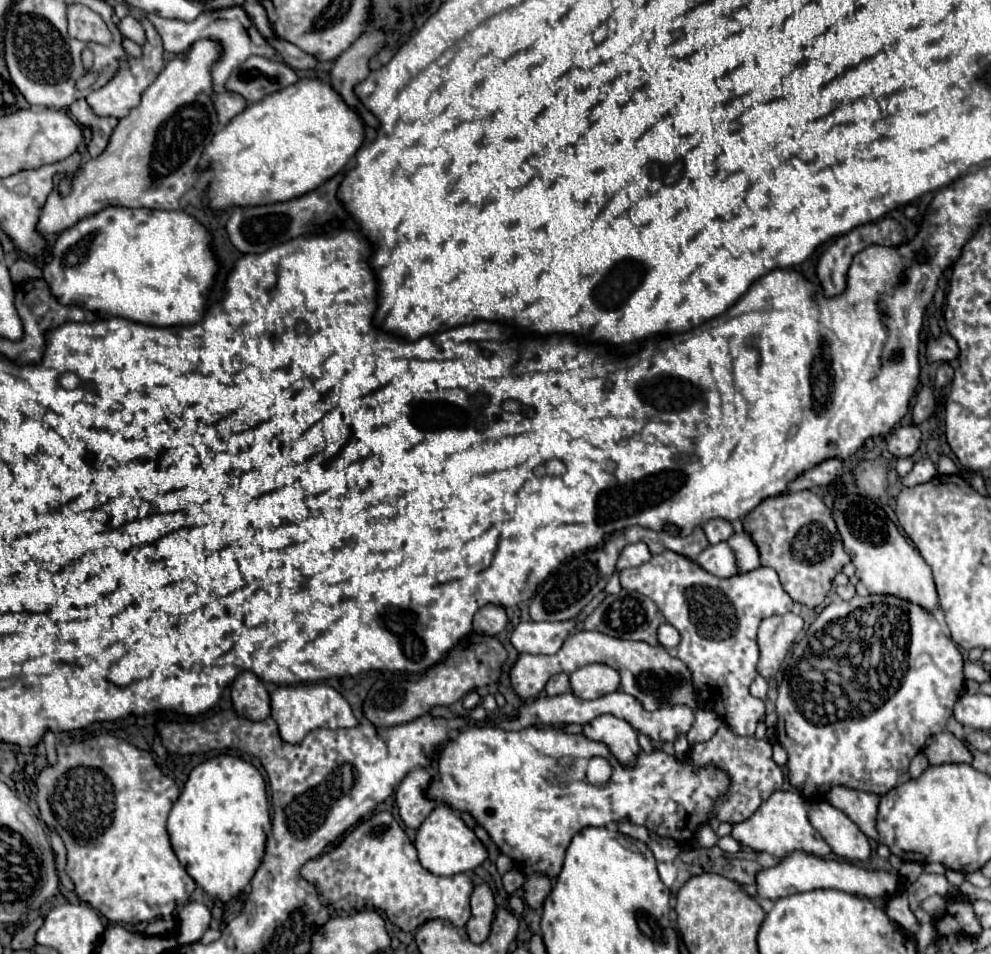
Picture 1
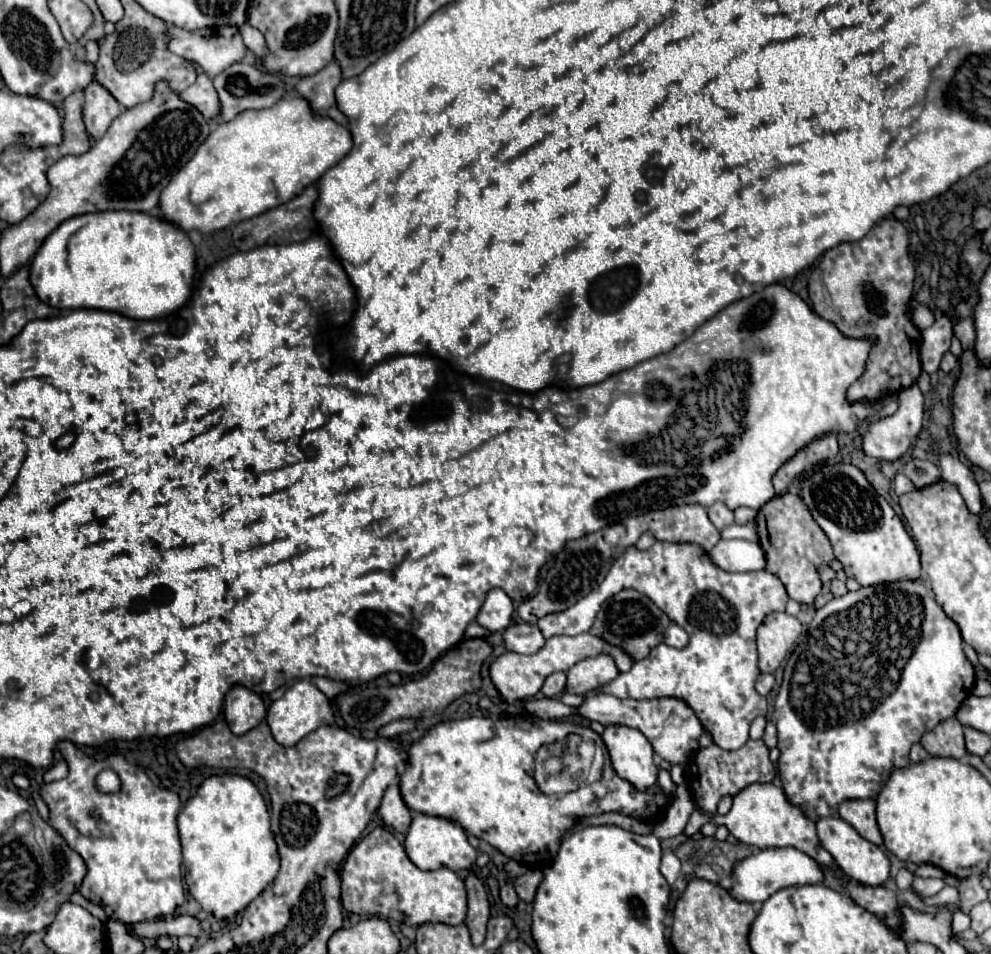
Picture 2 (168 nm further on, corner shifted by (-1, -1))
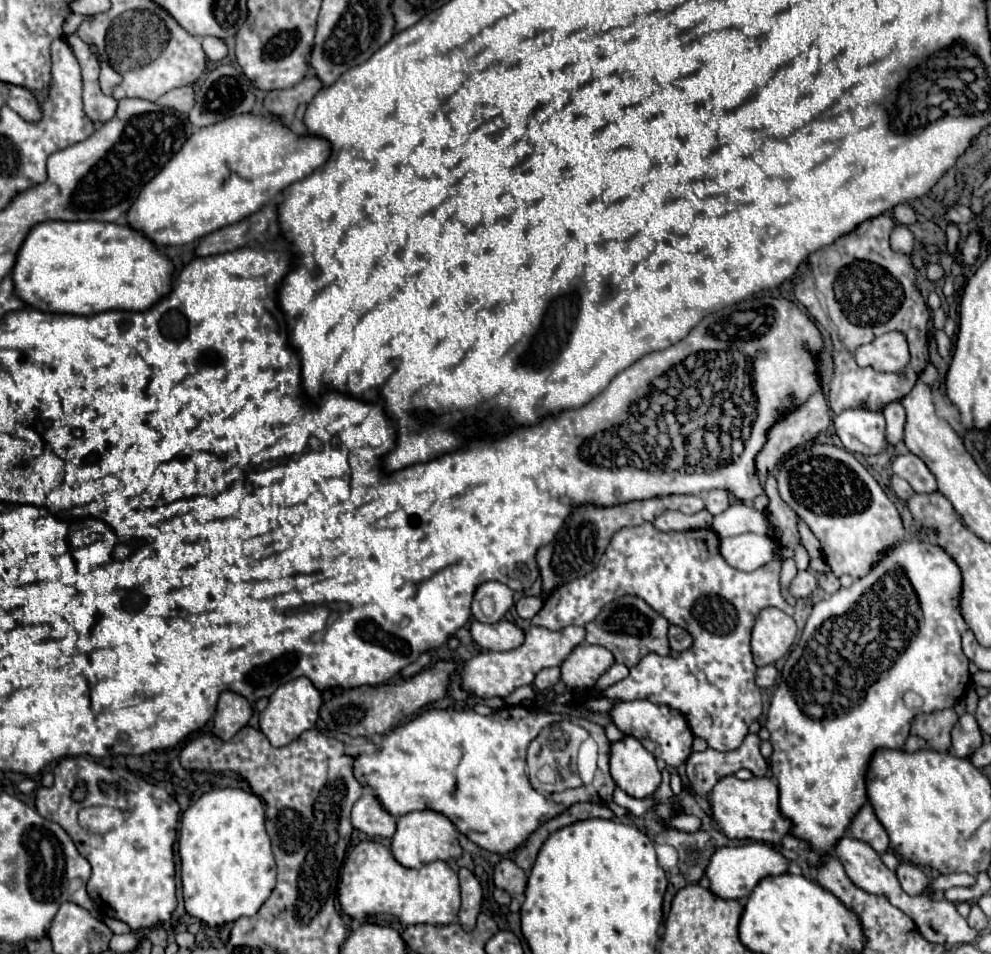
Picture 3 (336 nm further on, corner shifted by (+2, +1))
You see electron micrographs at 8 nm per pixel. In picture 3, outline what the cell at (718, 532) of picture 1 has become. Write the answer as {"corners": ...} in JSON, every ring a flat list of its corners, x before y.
{"corners":[[713,489,713,491,707,491,703,495,705,499,705,509,711,513,711,515,719,515,727,509,729,505,729,493,723,491,723,489]]}

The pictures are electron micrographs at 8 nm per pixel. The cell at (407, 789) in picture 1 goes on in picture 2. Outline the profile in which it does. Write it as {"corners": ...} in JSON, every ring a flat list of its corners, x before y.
{"corners":[[392,783,386,789,382,803,380,803,380,817,382,817,384,825,388,825,400,833,408,833,410,823,412,823,412,813,402,799,398,783]]}

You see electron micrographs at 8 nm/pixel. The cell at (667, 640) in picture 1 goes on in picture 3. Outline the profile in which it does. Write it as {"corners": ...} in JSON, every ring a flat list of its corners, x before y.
{"corners":[[675,625,669,627,669,645,673,651,677,651,677,653,687,651,691,647,691,643,693,643,693,639,683,627,675,627]]}

